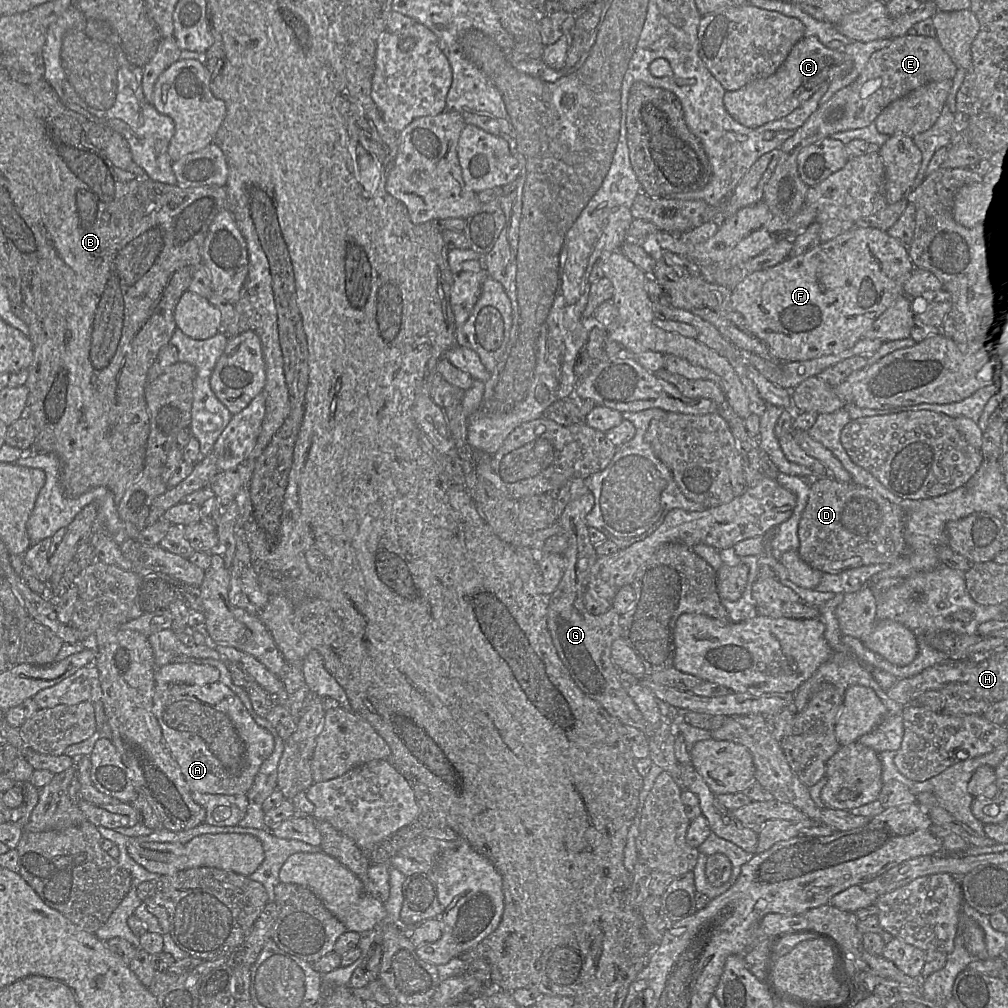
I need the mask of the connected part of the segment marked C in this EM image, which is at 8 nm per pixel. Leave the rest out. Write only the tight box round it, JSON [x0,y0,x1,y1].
[724,36,853,128]

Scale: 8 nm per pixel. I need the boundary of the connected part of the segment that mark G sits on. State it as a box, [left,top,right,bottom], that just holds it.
[547,492,645,731]

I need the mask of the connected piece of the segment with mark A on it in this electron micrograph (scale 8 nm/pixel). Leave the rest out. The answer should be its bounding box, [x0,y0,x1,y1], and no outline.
[69,560,274,832]

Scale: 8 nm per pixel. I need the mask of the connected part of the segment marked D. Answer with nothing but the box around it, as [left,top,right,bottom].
[798,477,907,574]

